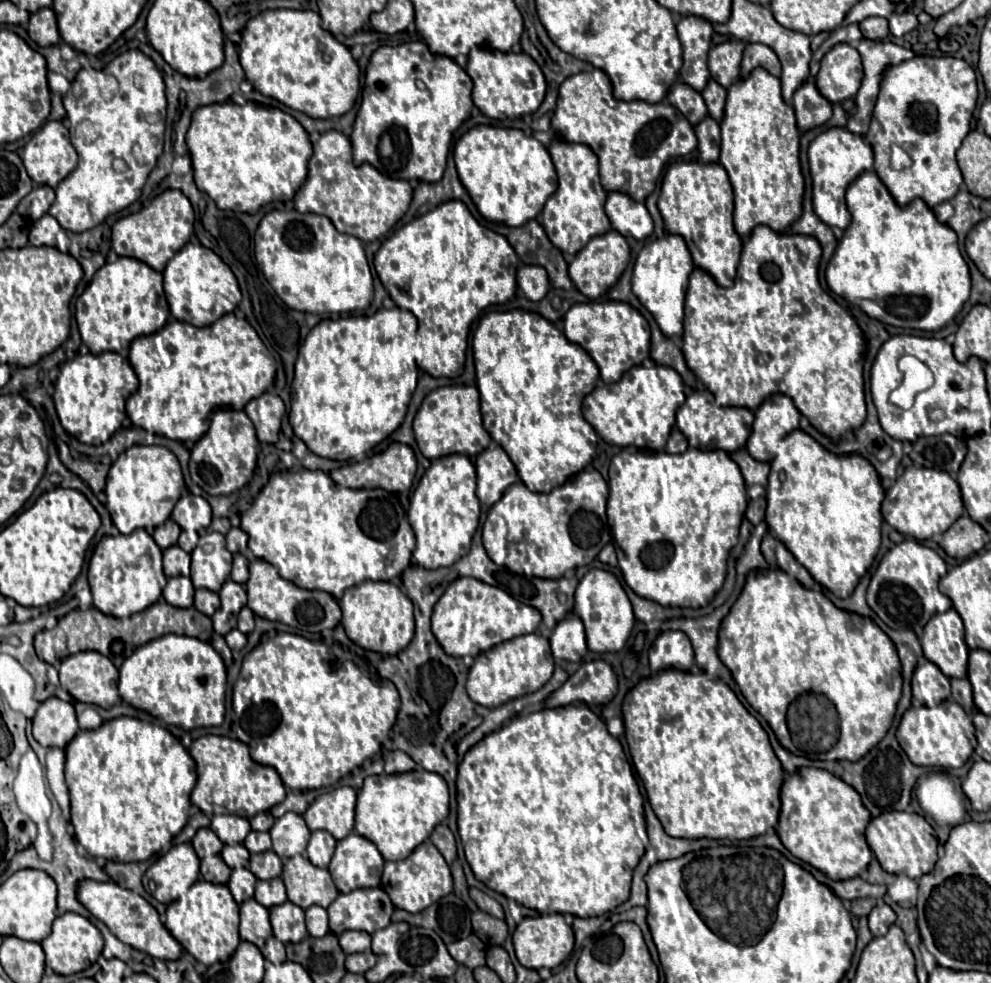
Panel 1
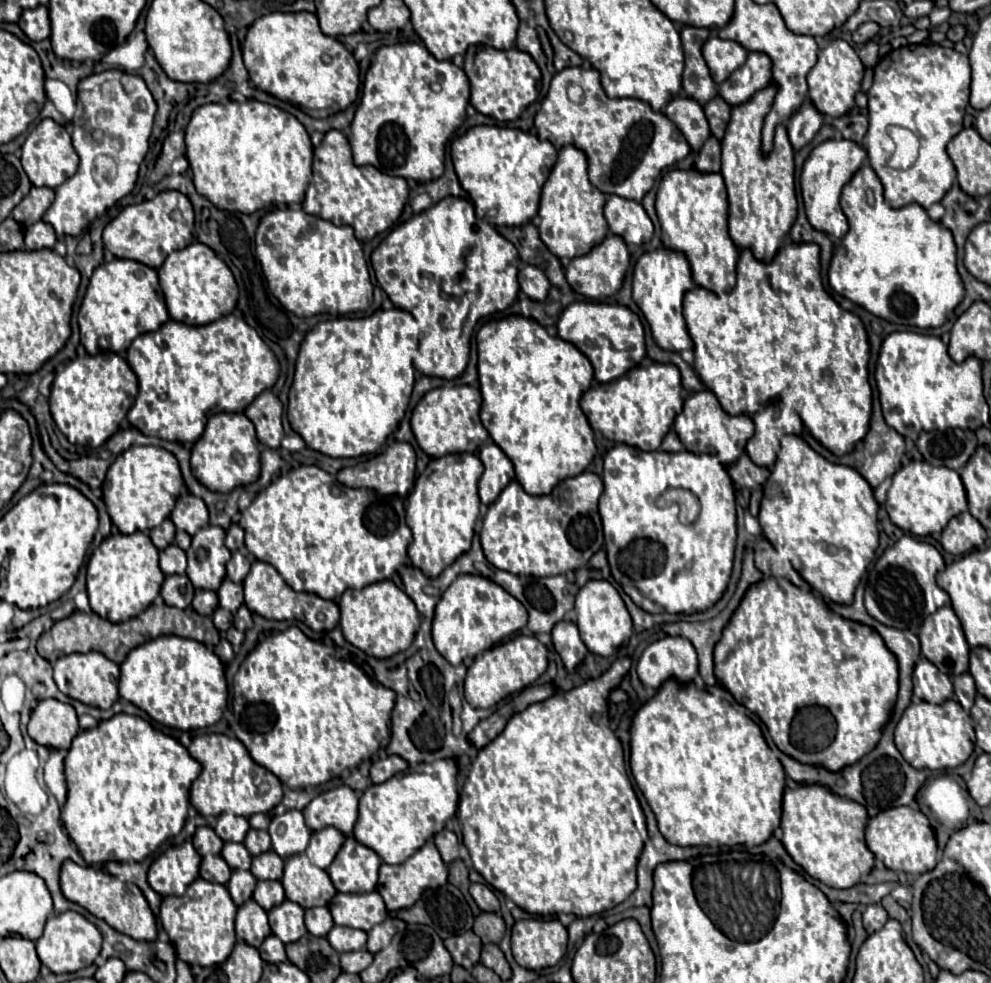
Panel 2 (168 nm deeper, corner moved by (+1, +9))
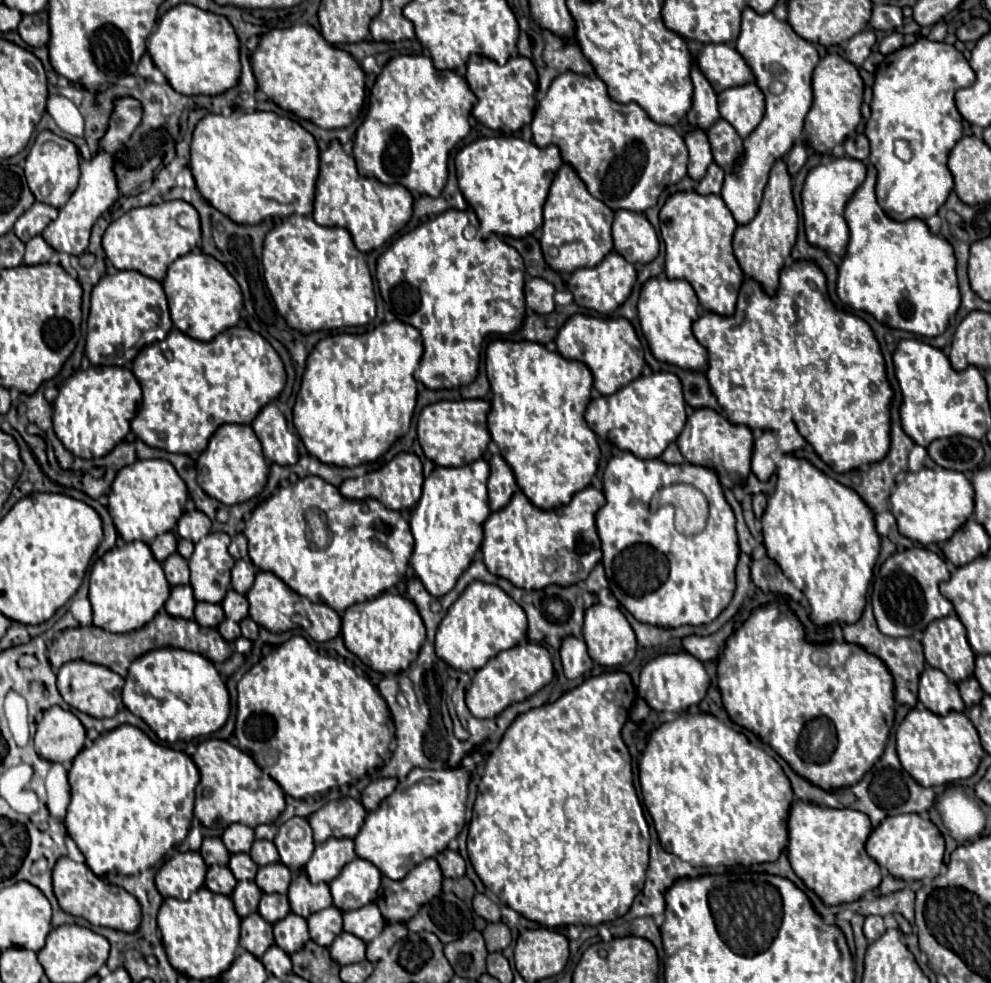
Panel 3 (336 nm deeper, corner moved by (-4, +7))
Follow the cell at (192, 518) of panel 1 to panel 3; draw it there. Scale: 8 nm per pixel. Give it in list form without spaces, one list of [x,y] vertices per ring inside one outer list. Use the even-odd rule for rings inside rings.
[[[200,510],[184,512],[184,516],[178,520],[178,534],[186,540],[198,542],[208,532],[210,532],[210,520]]]

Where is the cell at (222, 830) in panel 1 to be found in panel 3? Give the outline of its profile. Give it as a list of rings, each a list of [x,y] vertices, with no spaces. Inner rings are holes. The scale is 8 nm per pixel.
[[[230,824],[224,828],[222,842],[226,848],[236,854],[236,852],[250,852],[250,846],[254,842],[254,830],[246,824]]]

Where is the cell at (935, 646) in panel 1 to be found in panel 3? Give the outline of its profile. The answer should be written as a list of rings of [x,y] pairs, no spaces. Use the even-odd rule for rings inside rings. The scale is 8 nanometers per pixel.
[[[952,612],[928,624],[922,636],[926,662],[942,670],[952,682],[962,682],[974,672],[974,652],[966,638],[966,628]]]

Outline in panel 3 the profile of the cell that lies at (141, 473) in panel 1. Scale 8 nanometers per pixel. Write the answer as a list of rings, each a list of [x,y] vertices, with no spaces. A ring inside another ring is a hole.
[[[162,458],[136,460],[132,466],[128,464],[116,474],[110,490],[108,510],[118,534],[126,542],[142,540],[146,544],[152,544],[152,540],[158,534],[174,530],[178,518],[184,512],[186,500],[188,500],[186,484],[168,460]]]

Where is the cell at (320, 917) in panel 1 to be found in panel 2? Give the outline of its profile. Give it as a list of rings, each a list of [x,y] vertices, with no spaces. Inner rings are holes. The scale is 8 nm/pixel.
[[[327,906],[305,910],[305,926],[313,936],[327,936],[333,928],[333,918]]]

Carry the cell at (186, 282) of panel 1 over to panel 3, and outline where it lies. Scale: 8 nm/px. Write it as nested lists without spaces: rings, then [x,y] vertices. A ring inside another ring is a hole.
[[[200,250],[188,252],[188,256],[180,256],[168,268],[162,286],[168,296],[170,316],[174,326],[190,338],[196,340],[212,340],[220,332],[236,326],[242,312],[242,292],[232,274],[220,264],[214,256],[208,256]]]

